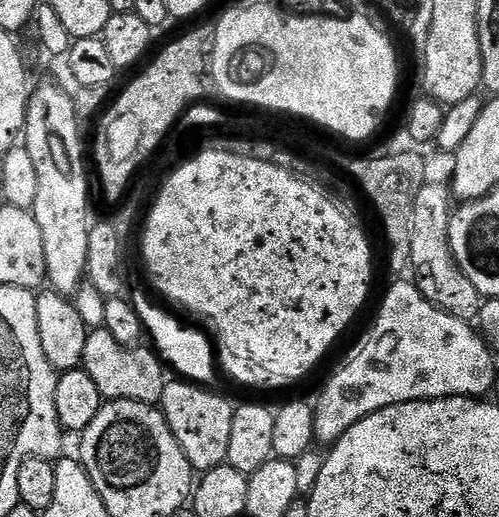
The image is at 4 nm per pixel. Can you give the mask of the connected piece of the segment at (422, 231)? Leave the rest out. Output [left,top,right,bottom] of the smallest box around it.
[409,182,483,322]

